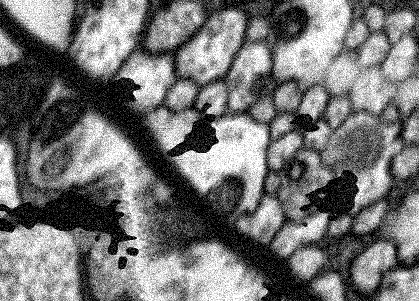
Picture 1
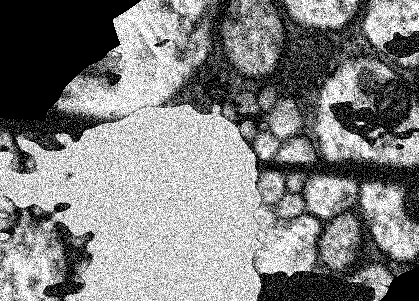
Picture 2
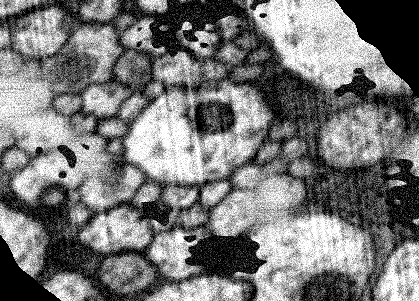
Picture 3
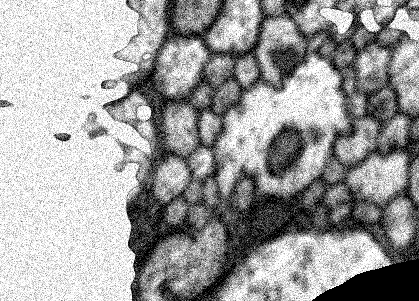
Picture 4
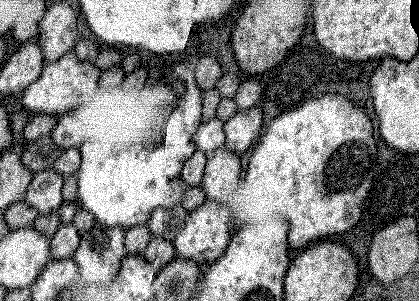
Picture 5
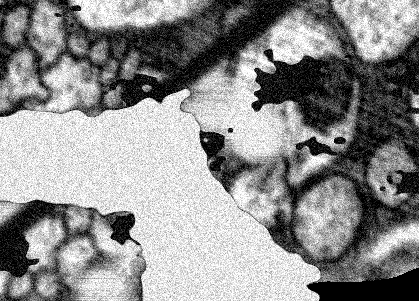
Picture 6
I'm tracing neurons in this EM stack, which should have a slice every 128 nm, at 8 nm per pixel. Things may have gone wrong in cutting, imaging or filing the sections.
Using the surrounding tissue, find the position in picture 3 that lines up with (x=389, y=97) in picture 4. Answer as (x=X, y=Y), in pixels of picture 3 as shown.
(x=118, y=67)

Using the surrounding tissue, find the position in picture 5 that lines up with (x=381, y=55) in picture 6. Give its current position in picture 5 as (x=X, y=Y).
(x=406, y=145)

